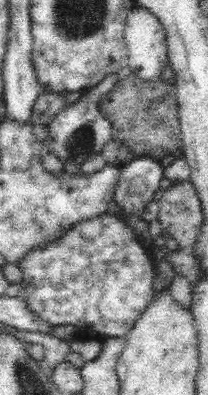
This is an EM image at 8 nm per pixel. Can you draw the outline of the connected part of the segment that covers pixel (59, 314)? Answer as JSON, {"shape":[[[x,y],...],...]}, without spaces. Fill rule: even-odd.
{"shape":[[[109,211],[82,219],[62,231],[57,239],[29,250],[18,262],[22,280],[17,286],[29,310],[50,326],[72,324],[80,330],[88,328],[90,334],[94,332],[104,338],[126,336],[139,314],[144,312],[155,296],[152,259],[148,250],[138,241],[128,220]]]}

